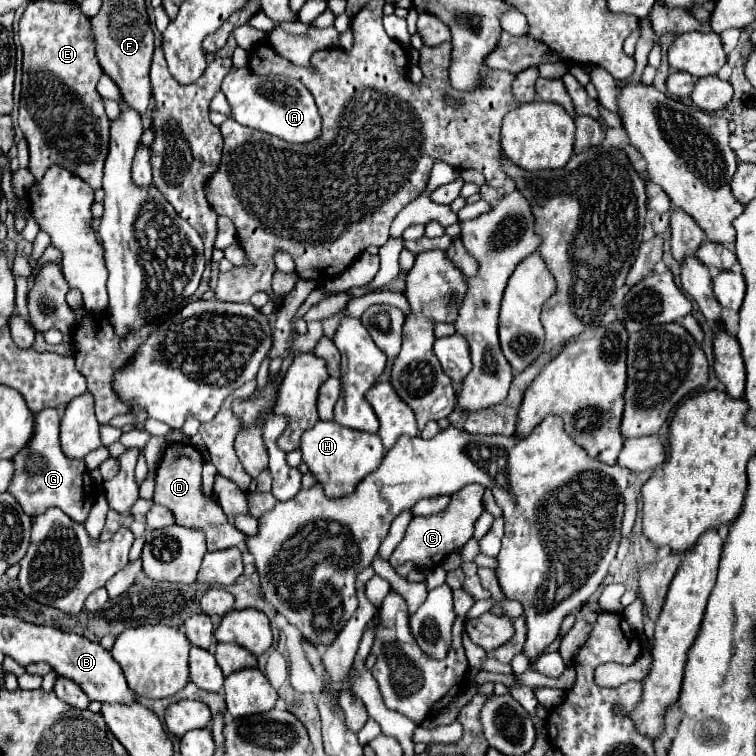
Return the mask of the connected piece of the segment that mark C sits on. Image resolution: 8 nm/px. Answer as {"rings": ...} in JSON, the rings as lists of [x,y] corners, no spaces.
{"rings":[[[468,484],[466,488],[450,496],[450,504],[440,514],[428,518],[412,518],[402,542],[396,546],[396,550],[390,556],[392,568],[398,568],[406,560],[412,560],[416,566],[422,568],[436,568],[454,548],[464,546],[464,532],[472,532],[476,520],[484,512],[482,494],[484,494],[484,486]]]}

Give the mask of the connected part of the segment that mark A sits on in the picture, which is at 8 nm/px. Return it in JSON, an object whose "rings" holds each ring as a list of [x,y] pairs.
{"rings":[[[234,68],[222,82],[232,106],[232,118],[254,130],[272,134],[290,144],[308,144],[322,134],[322,120],[312,94],[298,80],[286,76],[258,76],[248,68]]]}

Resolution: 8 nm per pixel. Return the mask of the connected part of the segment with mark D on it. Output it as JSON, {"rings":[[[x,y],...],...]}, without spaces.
{"rings":[[[170,444],[158,464],[156,472],[156,492],[154,502],[166,506],[174,518],[176,524],[184,528],[200,528],[206,532],[208,538],[208,550],[226,550],[232,546],[244,546],[246,534],[242,534],[222,512],[220,504],[202,492],[202,466],[204,456],[200,450],[196,450],[190,444]]]}

